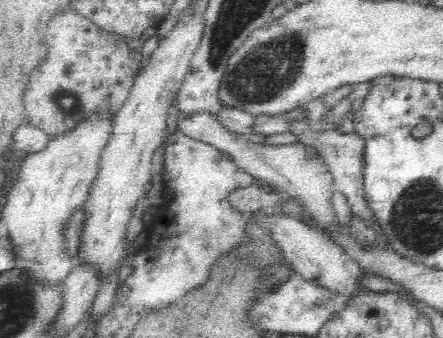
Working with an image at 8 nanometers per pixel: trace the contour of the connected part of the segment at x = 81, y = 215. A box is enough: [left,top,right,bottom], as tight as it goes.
[59,198,92,261]

